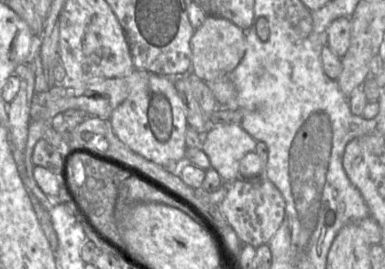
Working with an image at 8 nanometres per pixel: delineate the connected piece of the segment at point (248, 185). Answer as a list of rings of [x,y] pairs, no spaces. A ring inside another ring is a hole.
[[[264,175],[238,178],[230,182],[230,189],[218,205],[228,223],[243,244],[255,248],[268,244],[279,229],[285,215],[285,200],[279,189]]]

